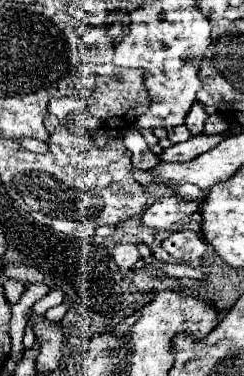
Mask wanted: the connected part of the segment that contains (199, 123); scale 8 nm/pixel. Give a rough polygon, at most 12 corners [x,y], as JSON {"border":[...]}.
{"border":[[205,104],[191,106],[185,124],[191,134],[201,134],[207,122]]}

